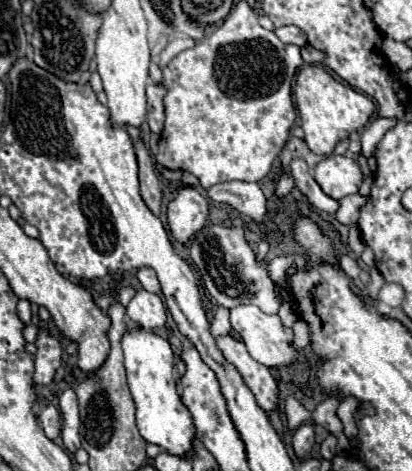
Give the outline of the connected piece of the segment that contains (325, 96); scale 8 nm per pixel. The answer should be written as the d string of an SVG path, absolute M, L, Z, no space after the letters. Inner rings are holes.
M308 64L300 68L296 76L294 98L296 98L296 108L300 112L300 126L304 130L304 140L308 148L320 156L330 156L340 140L346 140L352 132L362 130L376 112L376 106L368 96L356 92L346 82L336 80L320 64Z

